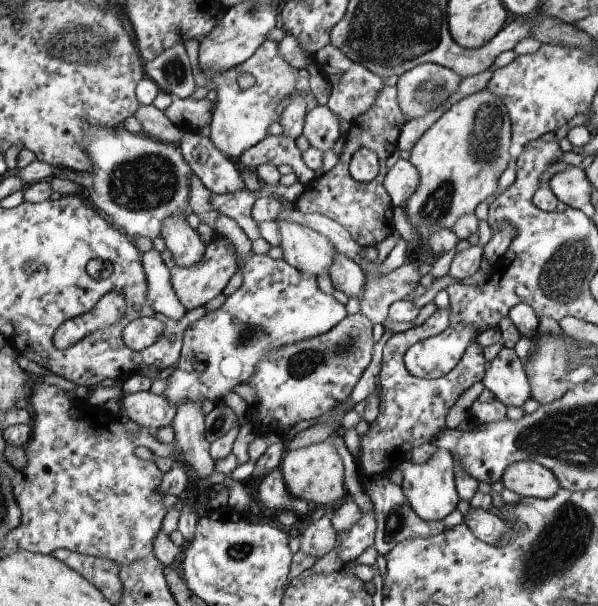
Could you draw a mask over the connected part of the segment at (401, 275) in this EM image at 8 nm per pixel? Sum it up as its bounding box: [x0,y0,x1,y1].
[359,261,421,325]

